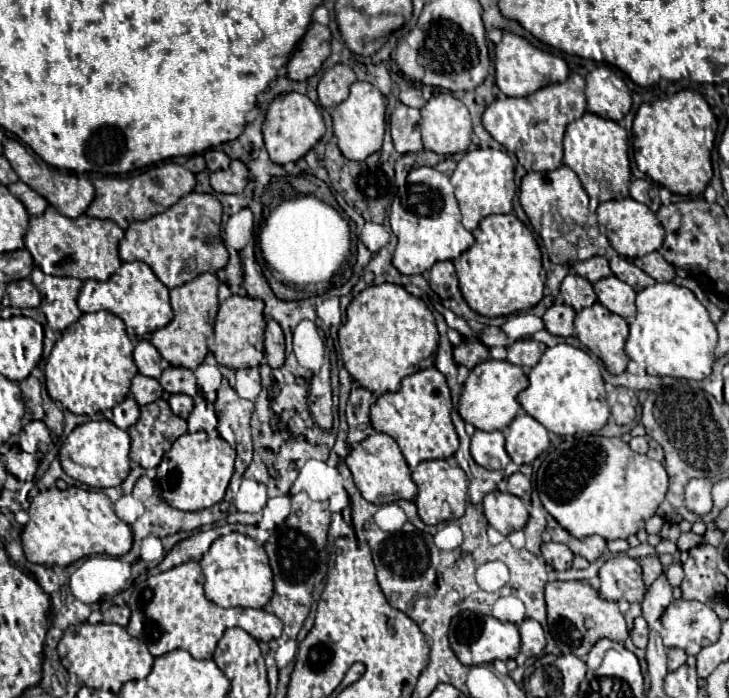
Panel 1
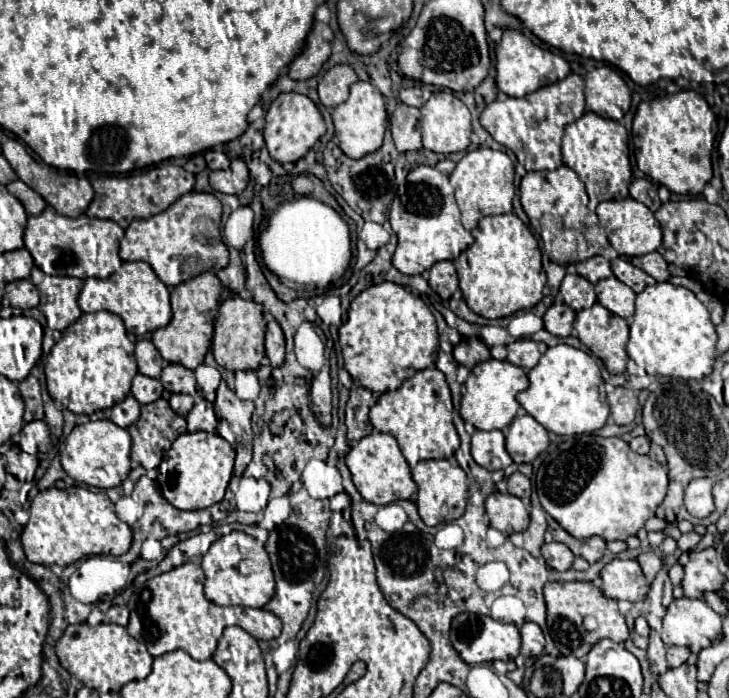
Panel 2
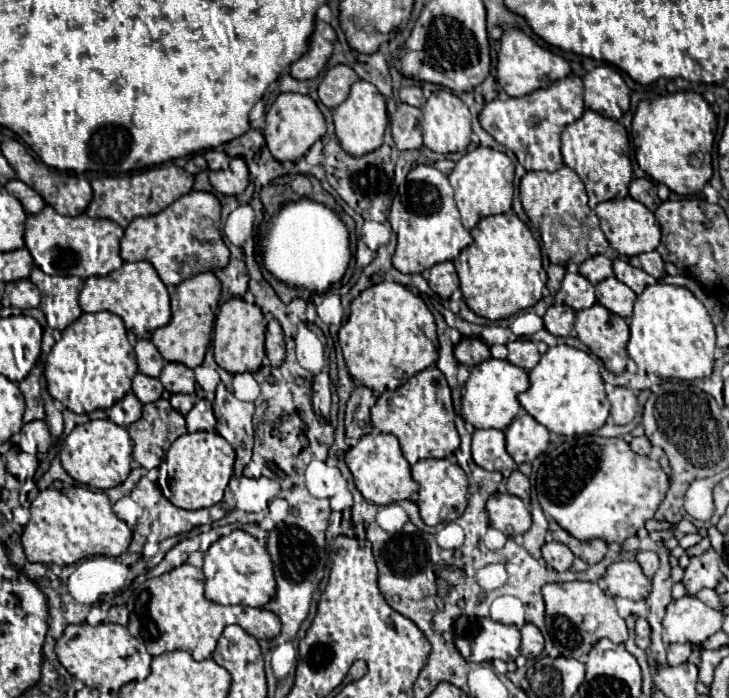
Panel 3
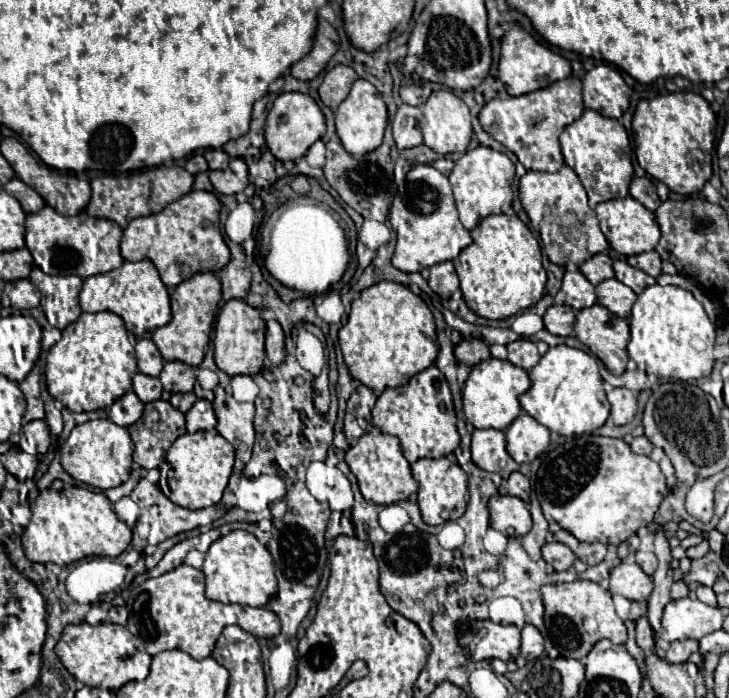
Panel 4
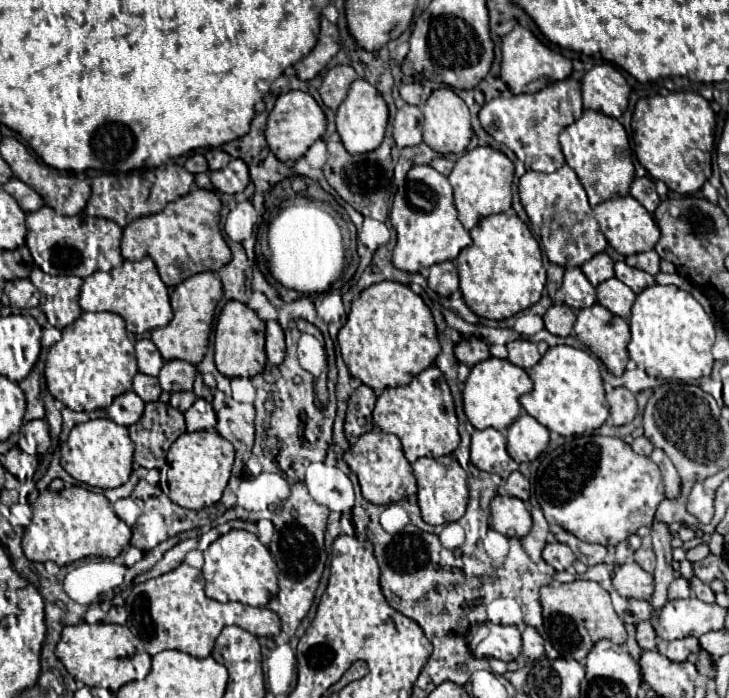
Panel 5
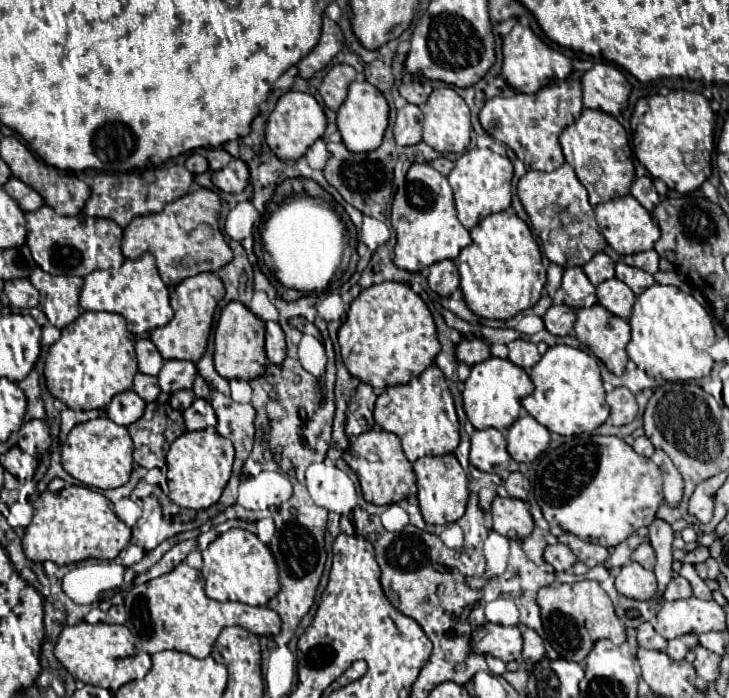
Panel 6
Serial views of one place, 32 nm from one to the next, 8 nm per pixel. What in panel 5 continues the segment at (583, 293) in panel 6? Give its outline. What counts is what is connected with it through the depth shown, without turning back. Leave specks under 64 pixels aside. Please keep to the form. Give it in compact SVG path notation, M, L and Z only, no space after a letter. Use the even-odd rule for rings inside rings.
M580 268L566 270L562 290L566 294L566 304L576 308L576 310L588 308L588 306L592 306L596 302L594 286L588 282L588 278L582 274Z

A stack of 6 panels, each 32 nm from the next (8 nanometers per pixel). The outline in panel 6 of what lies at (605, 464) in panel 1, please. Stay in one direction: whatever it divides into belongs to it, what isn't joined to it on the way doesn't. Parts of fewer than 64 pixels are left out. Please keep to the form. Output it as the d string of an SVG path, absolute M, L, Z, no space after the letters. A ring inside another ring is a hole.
M582 434L582 436L570 436L570 438L564 438L564 444L560 444L558 448L554 450L548 450L540 456L538 460L538 468L536 468L536 480L534 480L534 494L536 494L536 502L538 506L542 508L542 514L544 518L550 522L550 524L558 524L562 530L586 540L586 542L592 542L592 544L600 544L600 546L616 546L620 544L622 540L626 540L630 534L634 534L638 528L642 526L650 526L654 516L656 516L656 510L658 506L664 502L664 492L662 492L662 472L660 468L646 456L640 456L636 454L622 438L618 436L594 436L594 434Z

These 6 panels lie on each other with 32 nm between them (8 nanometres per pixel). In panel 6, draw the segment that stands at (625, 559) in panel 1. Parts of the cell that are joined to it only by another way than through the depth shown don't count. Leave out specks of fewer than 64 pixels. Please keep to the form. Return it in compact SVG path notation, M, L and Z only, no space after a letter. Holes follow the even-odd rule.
M630 562L616 574L616 590L620 596L634 600L652 600L656 594L654 572L644 570L638 562Z

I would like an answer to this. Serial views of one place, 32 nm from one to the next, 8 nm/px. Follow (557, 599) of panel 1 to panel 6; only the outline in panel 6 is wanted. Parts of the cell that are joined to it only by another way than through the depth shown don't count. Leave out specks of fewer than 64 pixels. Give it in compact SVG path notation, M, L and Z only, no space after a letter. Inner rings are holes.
M578 580L572 584L546 586L538 592L538 604L542 612L544 630L548 634L548 642L560 654L560 658L584 662L596 640L608 638L616 646L626 642L626 628L622 620L616 616L610 596L600 588L598 582Z

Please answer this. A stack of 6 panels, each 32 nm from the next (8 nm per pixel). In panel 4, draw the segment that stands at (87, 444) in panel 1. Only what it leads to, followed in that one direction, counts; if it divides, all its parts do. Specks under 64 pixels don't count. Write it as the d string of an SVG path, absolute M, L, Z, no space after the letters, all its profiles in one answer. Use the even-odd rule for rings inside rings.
M88 420L86 424L76 426L68 440L62 444L62 468L78 482L88 486L108 490L116 488L128 480L132 470L132 438L126 428L114 424L112 420Z

